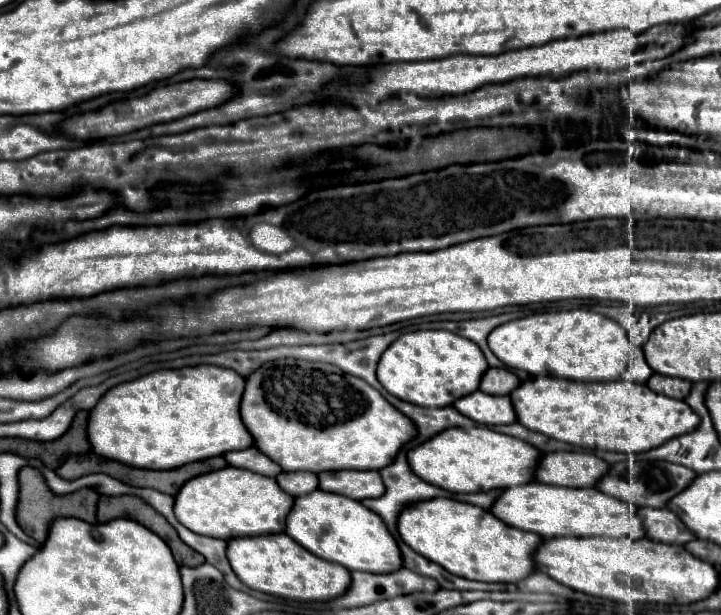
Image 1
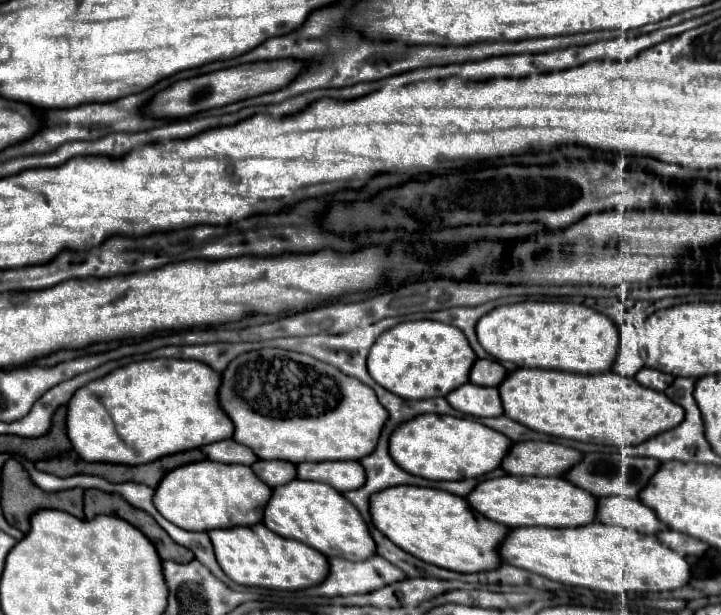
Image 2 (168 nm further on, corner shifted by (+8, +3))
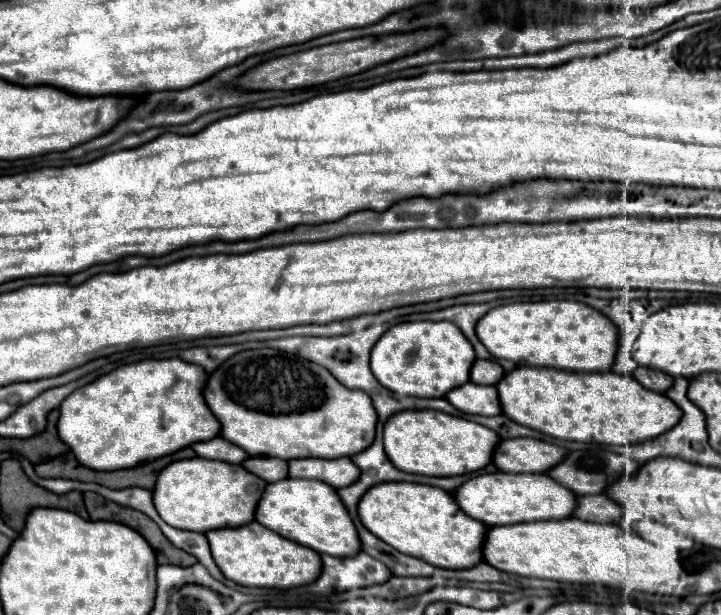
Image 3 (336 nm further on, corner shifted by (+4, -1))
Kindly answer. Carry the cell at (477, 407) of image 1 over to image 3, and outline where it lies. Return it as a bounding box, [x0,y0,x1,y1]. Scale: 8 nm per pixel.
[446,382,500,416]

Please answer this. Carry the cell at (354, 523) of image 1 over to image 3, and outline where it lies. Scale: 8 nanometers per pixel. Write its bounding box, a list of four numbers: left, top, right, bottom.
[256,478,360,558]

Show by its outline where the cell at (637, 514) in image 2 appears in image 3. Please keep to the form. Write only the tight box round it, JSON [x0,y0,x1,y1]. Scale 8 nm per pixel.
[574,494,624,524]

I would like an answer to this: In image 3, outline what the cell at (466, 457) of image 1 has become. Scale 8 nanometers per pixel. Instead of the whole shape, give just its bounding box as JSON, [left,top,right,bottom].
[384,410,500,476]

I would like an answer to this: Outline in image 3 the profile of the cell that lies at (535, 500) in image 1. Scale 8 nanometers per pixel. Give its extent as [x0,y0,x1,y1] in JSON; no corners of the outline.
[452,474,576,526]

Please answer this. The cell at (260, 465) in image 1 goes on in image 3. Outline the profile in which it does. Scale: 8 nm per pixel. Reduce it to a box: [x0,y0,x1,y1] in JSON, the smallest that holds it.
[192,436,246,464]

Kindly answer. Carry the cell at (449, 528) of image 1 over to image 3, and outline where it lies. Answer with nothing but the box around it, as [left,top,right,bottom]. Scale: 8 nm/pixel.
[358,482,488,568]

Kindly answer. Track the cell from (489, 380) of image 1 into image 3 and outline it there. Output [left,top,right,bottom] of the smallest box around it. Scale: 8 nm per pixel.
[470,360,504,384]

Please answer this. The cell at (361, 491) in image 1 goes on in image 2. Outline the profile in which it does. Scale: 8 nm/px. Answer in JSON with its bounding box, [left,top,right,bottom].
[296,462,366,492]

